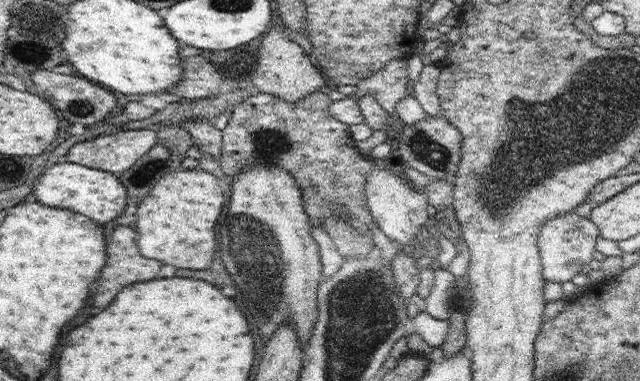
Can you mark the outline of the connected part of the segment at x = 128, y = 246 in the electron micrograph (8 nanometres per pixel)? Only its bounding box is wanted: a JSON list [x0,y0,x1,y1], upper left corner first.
[92,225,160,307]

